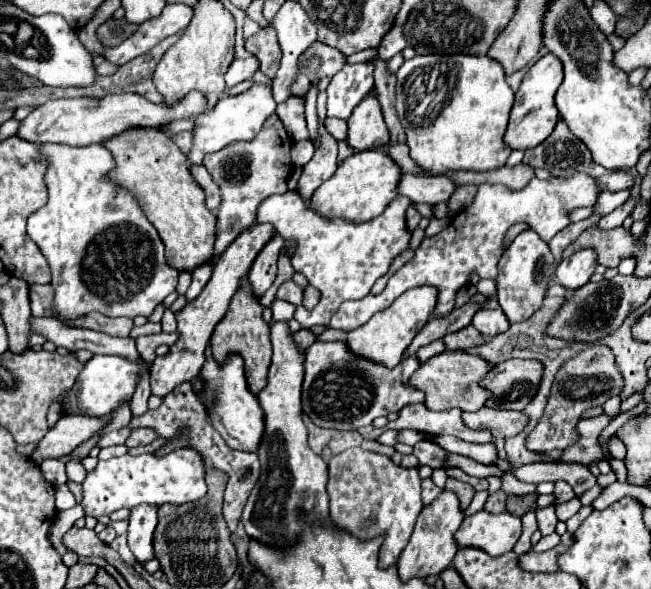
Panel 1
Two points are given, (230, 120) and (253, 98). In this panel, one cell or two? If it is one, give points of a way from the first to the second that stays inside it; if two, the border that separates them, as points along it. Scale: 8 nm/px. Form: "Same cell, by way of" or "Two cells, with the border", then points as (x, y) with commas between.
Same cell, by way of (241, 109)

